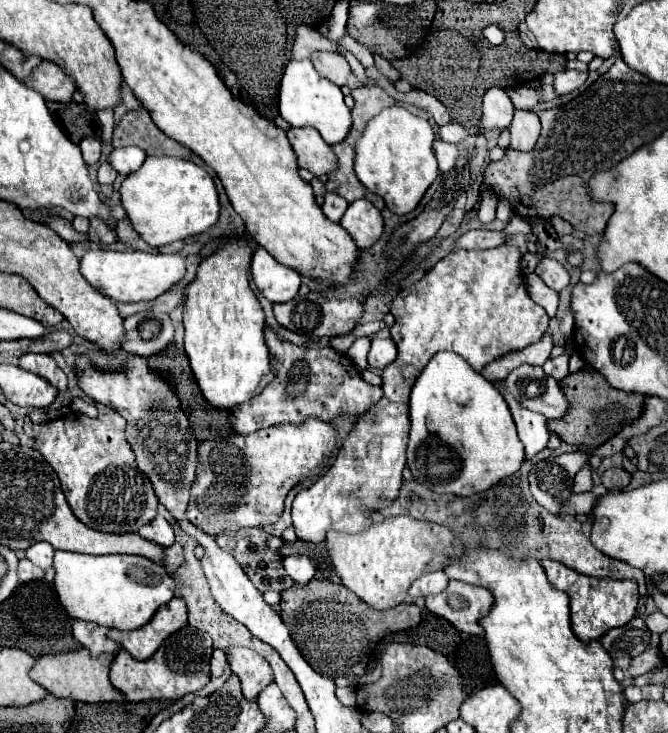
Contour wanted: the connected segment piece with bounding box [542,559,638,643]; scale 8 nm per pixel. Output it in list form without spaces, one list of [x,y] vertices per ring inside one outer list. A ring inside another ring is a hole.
[[[544,559],[542,567],[548,575],[548,581],[568,593],[570,597],[570,621],[572,621],[572,629],[576,633],[576,637],[584,643],[592,641],[592,639],[600,639],[600,635],[612,627],[624,625],[628,623],[634,613],[636,613],[636,605],[638,605],[638,585],[636,581],[618,581],[618,579],[598,579],[598,577],[588,577],[588,575],[580,575],[574,569],[552,561],[552,559]]]

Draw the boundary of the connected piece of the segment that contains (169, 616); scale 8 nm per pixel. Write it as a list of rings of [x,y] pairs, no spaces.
[[[174,597],[170,603],[162,605],[154,617],[142,625],[140,629],[134,631],[116,631],[110,629],[108,637],[116,643],[122,645],[122,649],[126,649],[134,659],[144,661],[150,659],[156,649],[160,647],[160,643],[174,631],[182,629],[186,625],[186,603],[178,597]]]

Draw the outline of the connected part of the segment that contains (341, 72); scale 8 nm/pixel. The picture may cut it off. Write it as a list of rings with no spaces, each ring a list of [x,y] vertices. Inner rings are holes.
[[[320,51],[320,53],[314,53],[314,55],[312,55],[312,61],[314,61],[316,71],[318,71],[322,77],[330,79],[334,85],[338,85],[338,87],[348,85],[348,79],[350,79],[352,71],[350,71],[348,61],[346,61],[342,55]]]

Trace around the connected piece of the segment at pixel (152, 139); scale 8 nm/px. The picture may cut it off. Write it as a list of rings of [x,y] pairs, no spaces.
[[[140,105],[134,111],[126,111],[120,123],[116,125],[112,147],[124,147],[124,145],[138,145],[146,151],[146,155],[172,155],[180,159],[192,157],[190,149],[166,137],[156,127],[144,105]]]

